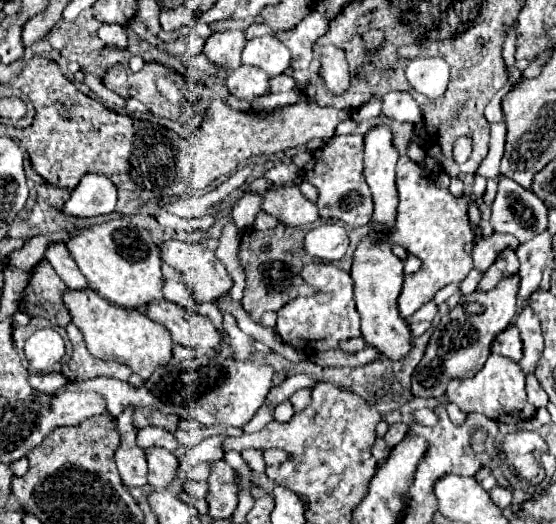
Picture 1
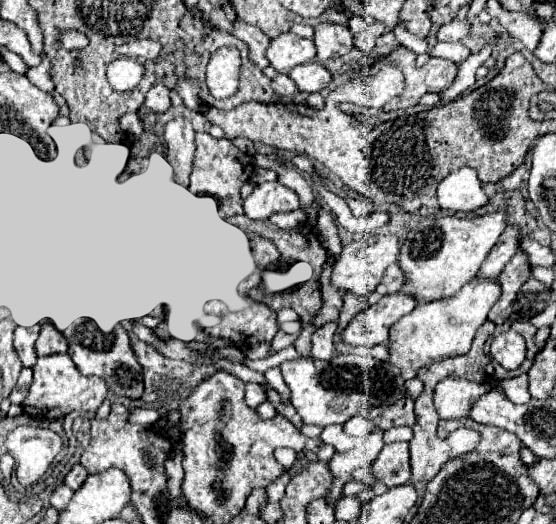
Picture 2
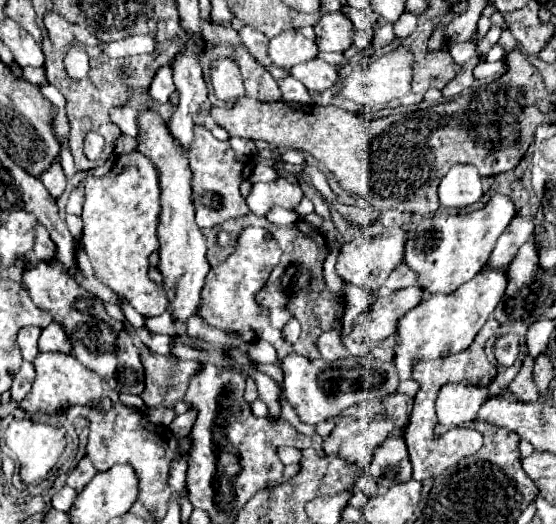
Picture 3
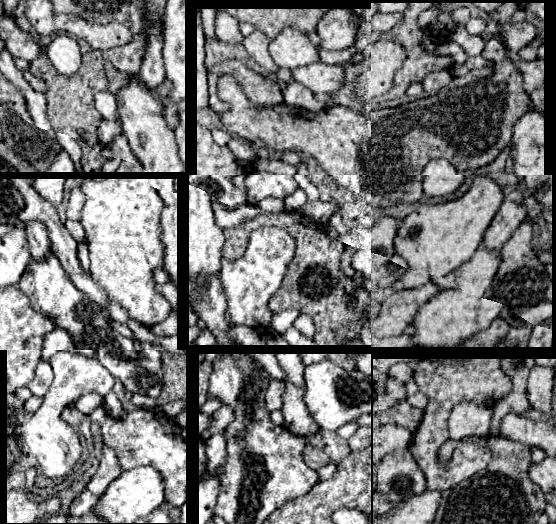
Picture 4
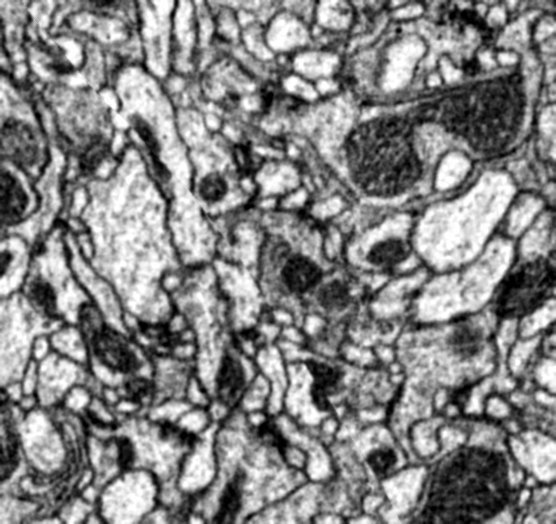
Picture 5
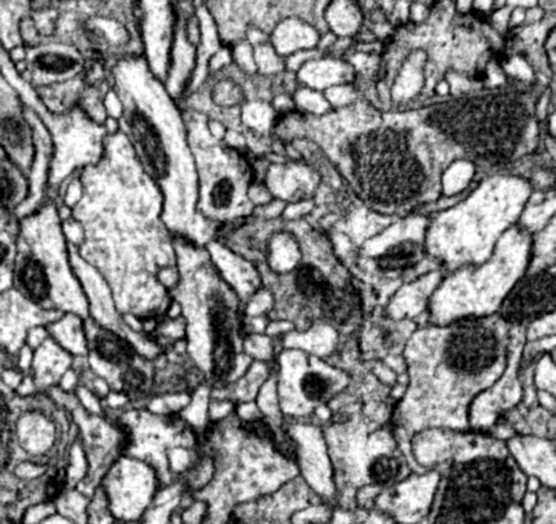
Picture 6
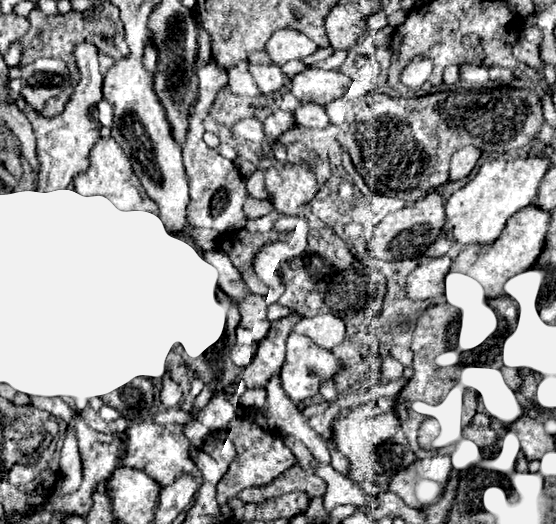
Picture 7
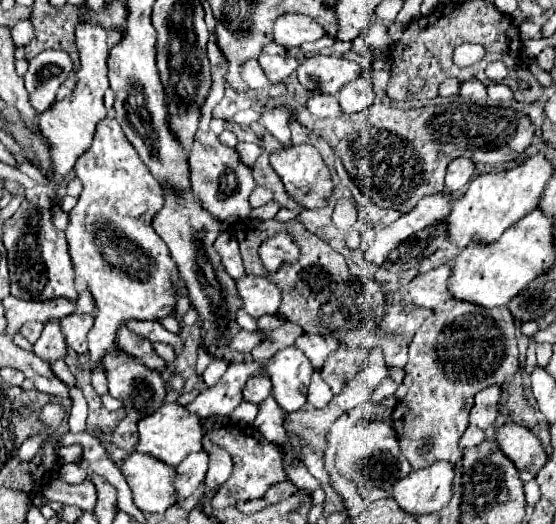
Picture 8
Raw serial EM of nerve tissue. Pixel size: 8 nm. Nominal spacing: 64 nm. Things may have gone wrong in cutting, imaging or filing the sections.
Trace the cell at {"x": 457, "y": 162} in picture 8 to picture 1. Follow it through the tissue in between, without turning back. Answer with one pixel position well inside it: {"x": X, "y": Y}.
{"x": 95, "y": 196}

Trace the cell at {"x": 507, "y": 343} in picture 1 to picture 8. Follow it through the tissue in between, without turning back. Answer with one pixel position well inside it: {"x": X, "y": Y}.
{"x": 76, "y": 327}

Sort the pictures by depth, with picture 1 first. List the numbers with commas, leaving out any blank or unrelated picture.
1, 2, 3, 4, 5, 6, 7, 8

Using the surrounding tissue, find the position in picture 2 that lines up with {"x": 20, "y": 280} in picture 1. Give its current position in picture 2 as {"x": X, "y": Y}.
{"x": 535, "y": 280}

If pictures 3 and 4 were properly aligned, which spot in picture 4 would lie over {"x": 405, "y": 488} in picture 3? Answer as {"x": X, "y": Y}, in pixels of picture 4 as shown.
{"x": 417, "y": 502}

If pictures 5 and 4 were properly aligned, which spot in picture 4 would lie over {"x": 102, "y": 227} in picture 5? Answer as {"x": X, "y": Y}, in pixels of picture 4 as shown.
{"x": 97, "y": 226}

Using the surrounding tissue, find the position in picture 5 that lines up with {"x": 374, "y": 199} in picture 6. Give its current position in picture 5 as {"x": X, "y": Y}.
{"x": 368, "y": 190}

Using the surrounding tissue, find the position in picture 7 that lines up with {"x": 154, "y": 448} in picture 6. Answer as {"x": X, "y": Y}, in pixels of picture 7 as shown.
{"x": 148, "y": 461}

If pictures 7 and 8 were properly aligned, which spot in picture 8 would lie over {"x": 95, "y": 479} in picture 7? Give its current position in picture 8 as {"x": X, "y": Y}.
{"x": 101, "y": 466}

